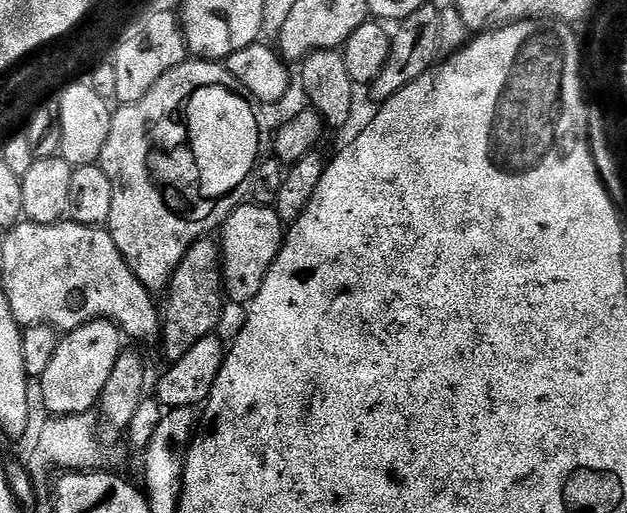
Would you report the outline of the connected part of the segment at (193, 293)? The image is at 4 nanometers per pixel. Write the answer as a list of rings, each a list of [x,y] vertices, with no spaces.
[[[203,239],[193,245],[184,255],[180,267],[170,280],[169,289],[165,290],[166,305],[161,310],[162,314],[162,337],[166,341],[167,362],[178,361],[193,347],[200,343],[200,339],[211,336],[218,328],[218,321],[222,318],[224,304],[224,286],[222,284],[222,250],[219,242],[214,239]]]

